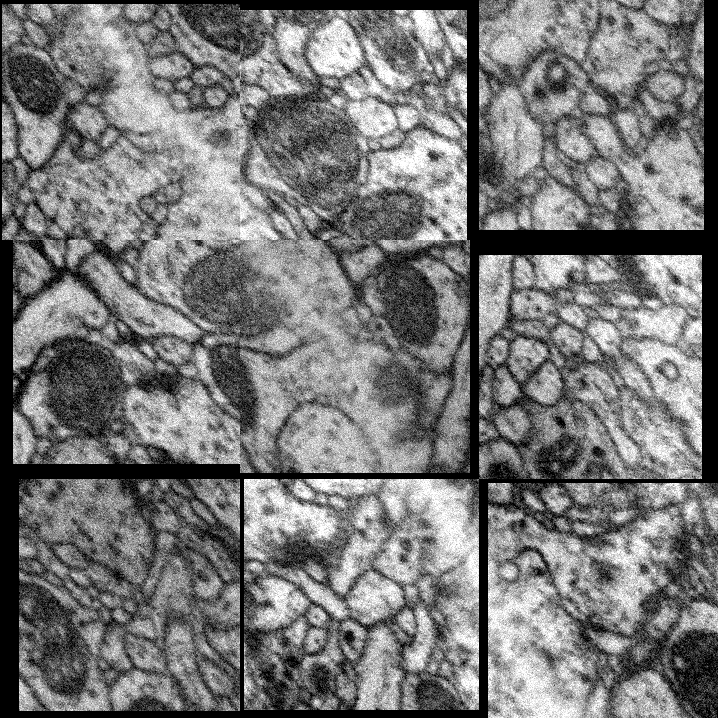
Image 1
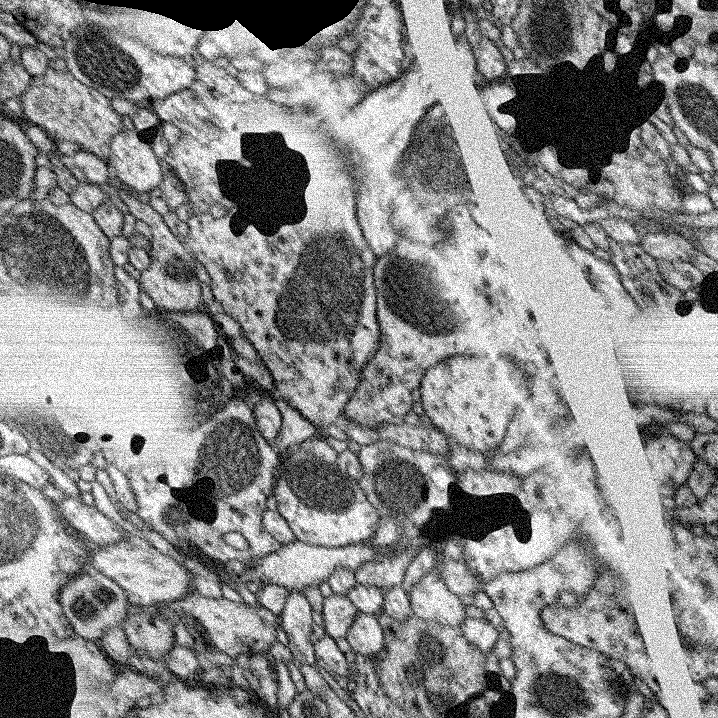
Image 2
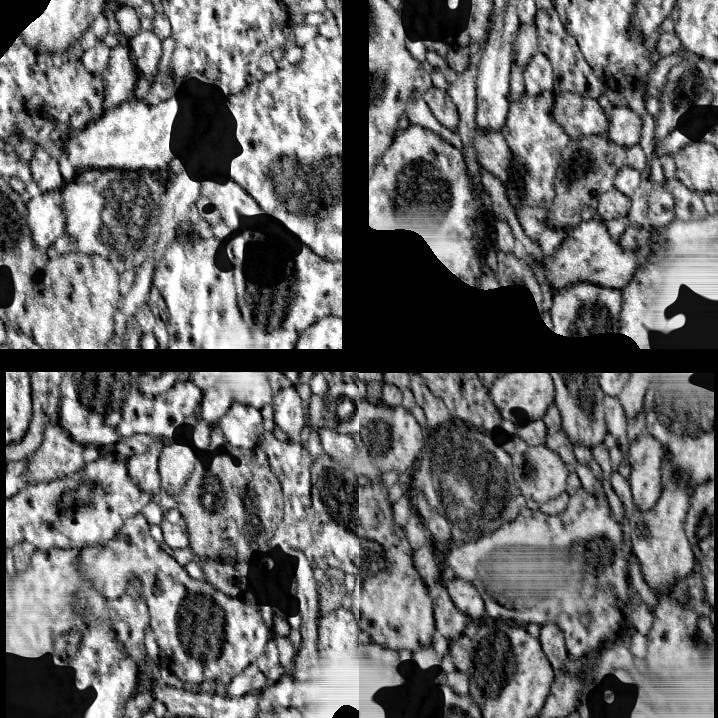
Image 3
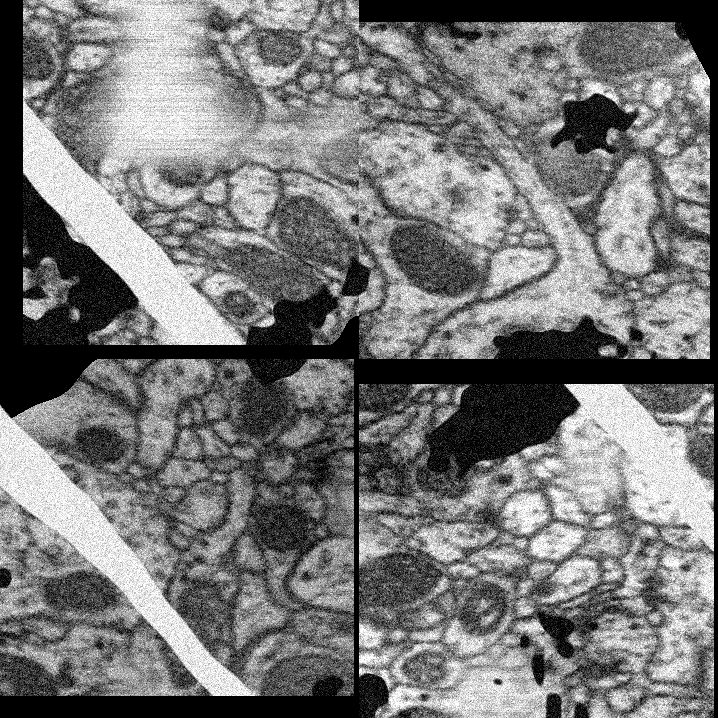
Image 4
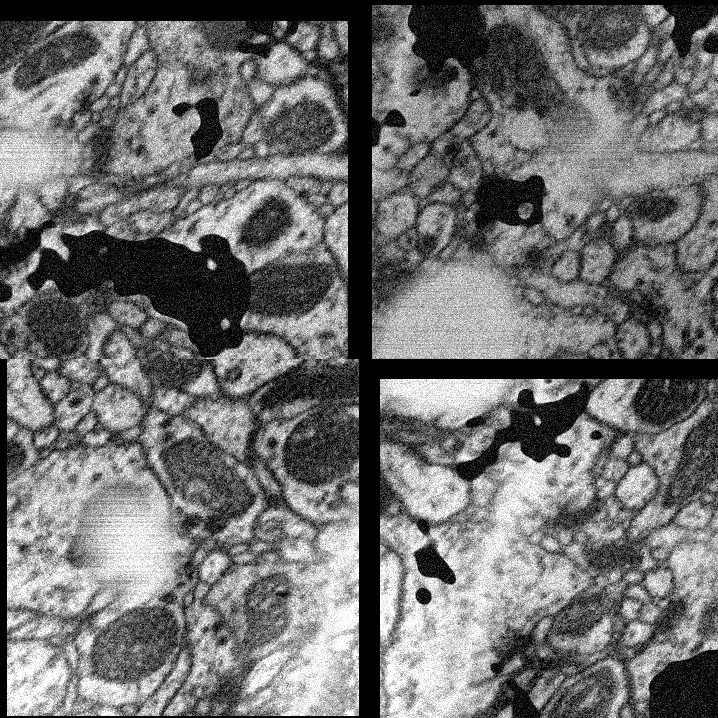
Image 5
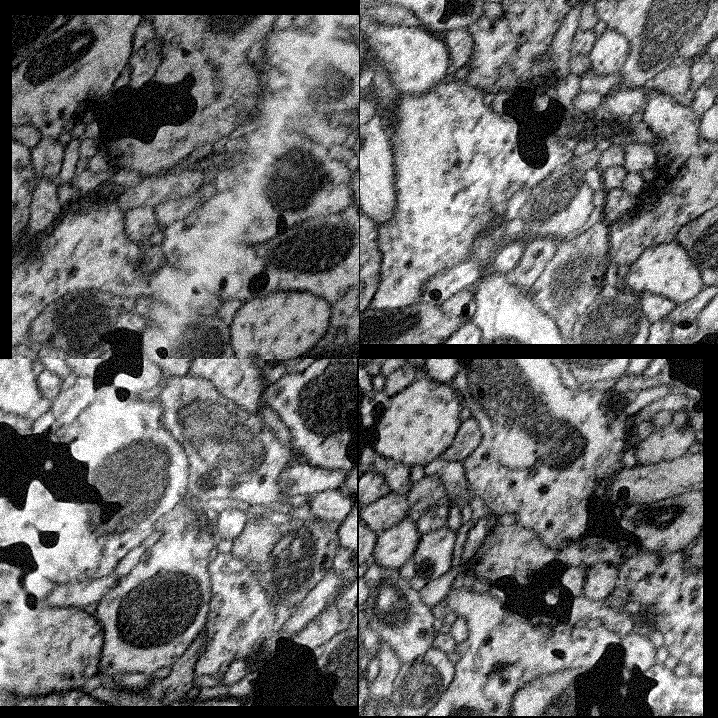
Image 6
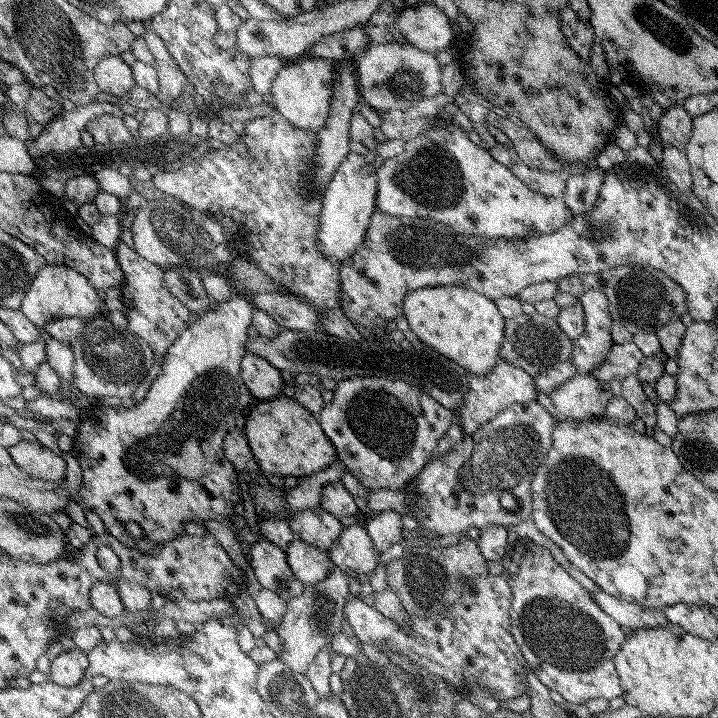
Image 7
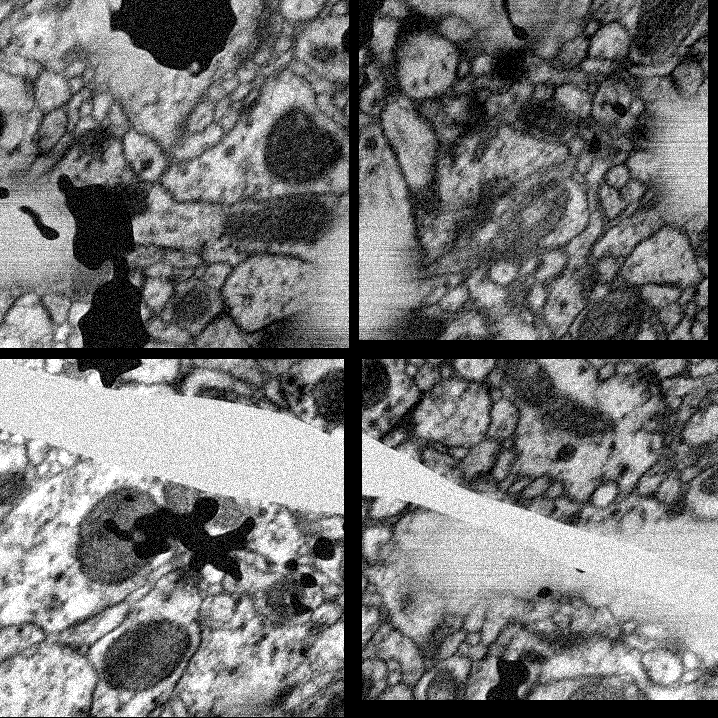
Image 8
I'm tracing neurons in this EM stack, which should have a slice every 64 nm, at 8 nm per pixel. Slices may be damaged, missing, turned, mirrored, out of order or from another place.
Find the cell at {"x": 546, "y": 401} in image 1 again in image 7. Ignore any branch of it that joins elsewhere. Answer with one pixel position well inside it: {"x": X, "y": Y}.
{"x": 353, "y": 553}

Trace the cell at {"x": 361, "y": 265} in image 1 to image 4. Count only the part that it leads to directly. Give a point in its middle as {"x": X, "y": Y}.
{"x": 91, "y": 29}

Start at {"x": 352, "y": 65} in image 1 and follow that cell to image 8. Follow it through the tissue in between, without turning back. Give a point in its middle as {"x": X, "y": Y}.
{"x": 667, "y": 257}

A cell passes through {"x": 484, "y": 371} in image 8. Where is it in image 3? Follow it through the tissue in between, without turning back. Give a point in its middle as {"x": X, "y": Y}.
{"x": 468, "y": 599}

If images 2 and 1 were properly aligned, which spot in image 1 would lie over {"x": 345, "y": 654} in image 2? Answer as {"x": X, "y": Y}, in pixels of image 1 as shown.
{"x": 566, "y": 364}

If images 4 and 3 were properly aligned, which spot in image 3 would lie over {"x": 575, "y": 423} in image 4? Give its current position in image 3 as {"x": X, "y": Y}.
{"x": 144, "y": 422}

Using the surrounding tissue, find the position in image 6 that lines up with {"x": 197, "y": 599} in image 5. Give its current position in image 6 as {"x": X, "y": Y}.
{"x": 220, "y": 558}

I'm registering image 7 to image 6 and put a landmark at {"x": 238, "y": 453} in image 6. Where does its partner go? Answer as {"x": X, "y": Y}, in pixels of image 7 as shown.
{"x": 482, "y": 477}

